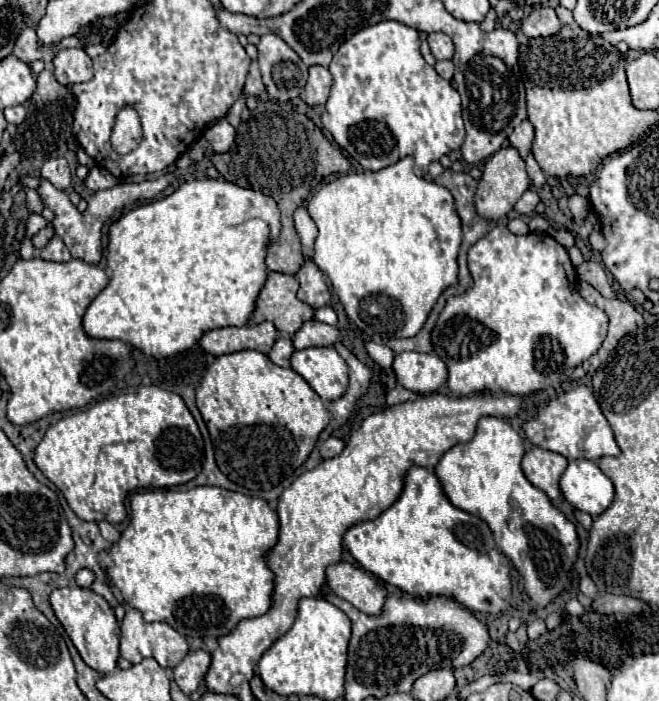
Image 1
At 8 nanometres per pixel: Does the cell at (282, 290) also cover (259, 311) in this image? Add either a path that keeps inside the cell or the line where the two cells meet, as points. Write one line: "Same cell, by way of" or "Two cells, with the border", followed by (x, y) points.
Same cell, by way of (278, 308)

